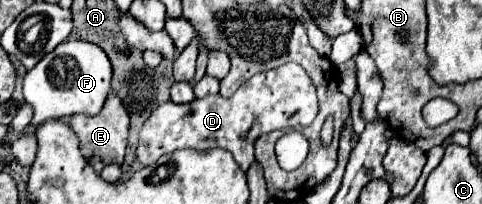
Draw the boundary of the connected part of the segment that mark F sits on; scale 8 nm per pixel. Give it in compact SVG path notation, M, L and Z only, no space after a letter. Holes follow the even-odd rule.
M66 40L60 48L54 48L40 64L28 70L24 78L24 100L34 108L32 124L40 124L48 118L70 118L74 114L96 116L108 94L112 82L112 66L104 50L84 40ZM44 106L44 108L40 108ZM56 106L56 108L52 108Z

